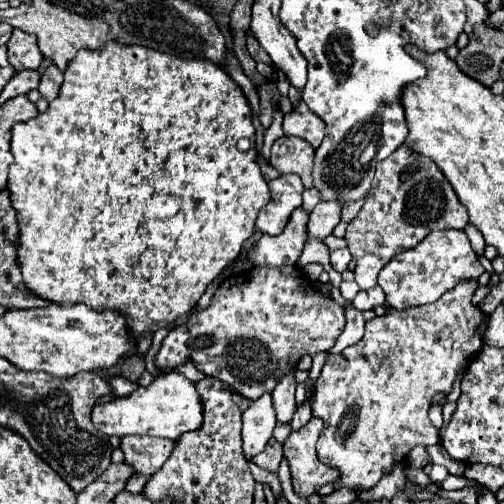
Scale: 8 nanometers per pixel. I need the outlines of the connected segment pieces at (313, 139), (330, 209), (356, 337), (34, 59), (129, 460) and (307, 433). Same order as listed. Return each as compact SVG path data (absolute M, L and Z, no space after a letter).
M299 102L293 112L283 118L283 130L287 136L299 136L317 148L325 136L325 122L311 112L305 102Z
M319 202L315 210L309 214L309 224L307 224L309 238L317 238L317 240L327 238L333 232L333 228L339 224L339 214L341 214L339 204Z
M351 304L351 306L345 306L345 328L341 332L341 336L337 338L335 346L329 350L331 354L337 354L341 352L343 348L359 342L363 338L363 332L365 332L365 320L361 316L361 312Z
M13 30L11 40L7 42L9 48L9 62L13 68L19 70L37 70L41 64L41 50L37 46L37 38L23 32L23 30Z
M127 436L121 440L121 450L125 454L125 464L143 476L151 476L155 470L163 466L173 450L171 440L165 438L151 438L151 436Z
M313 416L301 430L295 430L285 440L285 460L291 468L293 488L299 498L309 498L329 482L339 482L339 470L323 464L317 458L315 444L323 430L323 420Z

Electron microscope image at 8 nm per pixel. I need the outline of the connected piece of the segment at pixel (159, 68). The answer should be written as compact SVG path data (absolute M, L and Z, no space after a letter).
M117 40L107 42L101 50L83 48L69 62L61 92L55 100L49 102L49 108L37 118L13 124L11 132L11 154L15 160L9 170L7 188L11 192L11 202L15 204L21 224L19 266L23 272L23 282L35 294L41 294L41 298L47 298L55 304L83 302L93 310L113 308L121 314L127 314L131 318L133 338L145 332L155 332L195 308L209 282L215 280L227 264L237 260L243 244L255 232L257 214L269 202L271 196L269 184L257 164L255 146L251 146L247 152L237 150L239 138L249 138L251 142L255 142L255 126L249 100L243 94L241 86L227 74L223 66L217 66L203 58L187 60L159 50L151 50L147 46L125 46Z

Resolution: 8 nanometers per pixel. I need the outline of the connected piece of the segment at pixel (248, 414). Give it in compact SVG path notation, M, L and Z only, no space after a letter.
M263 394L257 400L253 400L249 408L243 412L243 450L247 460L263 452L265 444L273 436L275 426L277 418L271 394Z

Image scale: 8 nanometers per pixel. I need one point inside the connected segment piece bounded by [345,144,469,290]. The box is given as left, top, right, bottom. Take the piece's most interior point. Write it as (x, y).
(410, 197)

